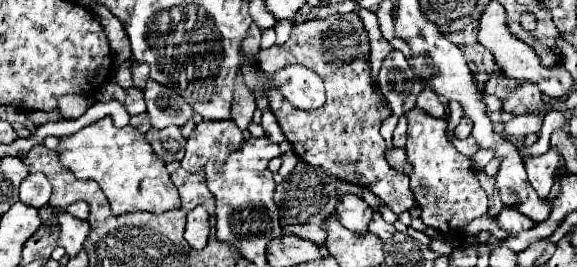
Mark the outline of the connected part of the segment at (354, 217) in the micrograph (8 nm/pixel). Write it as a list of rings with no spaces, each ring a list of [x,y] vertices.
[[[346,193],[346,195],[338,197],[336,213],[340,217],[340,223],[354,233],[366,233],[368,223],[374,215],[372,207],[362,197],[352,195],[352,193]]]

